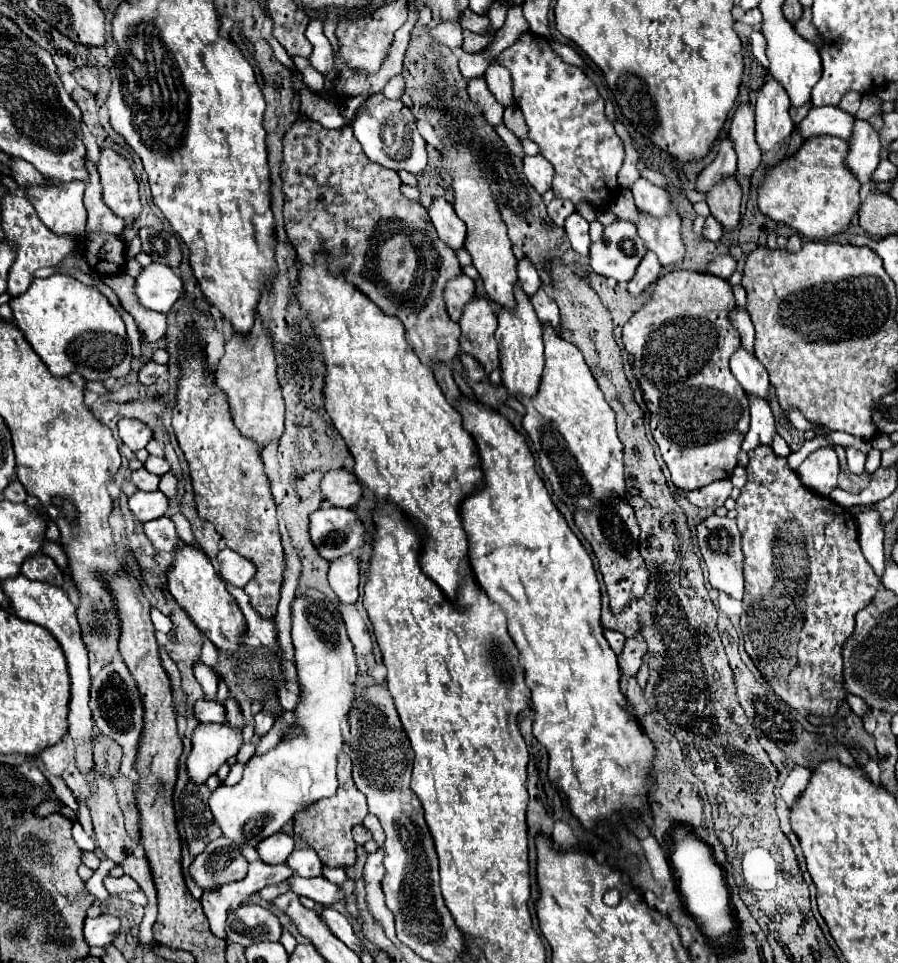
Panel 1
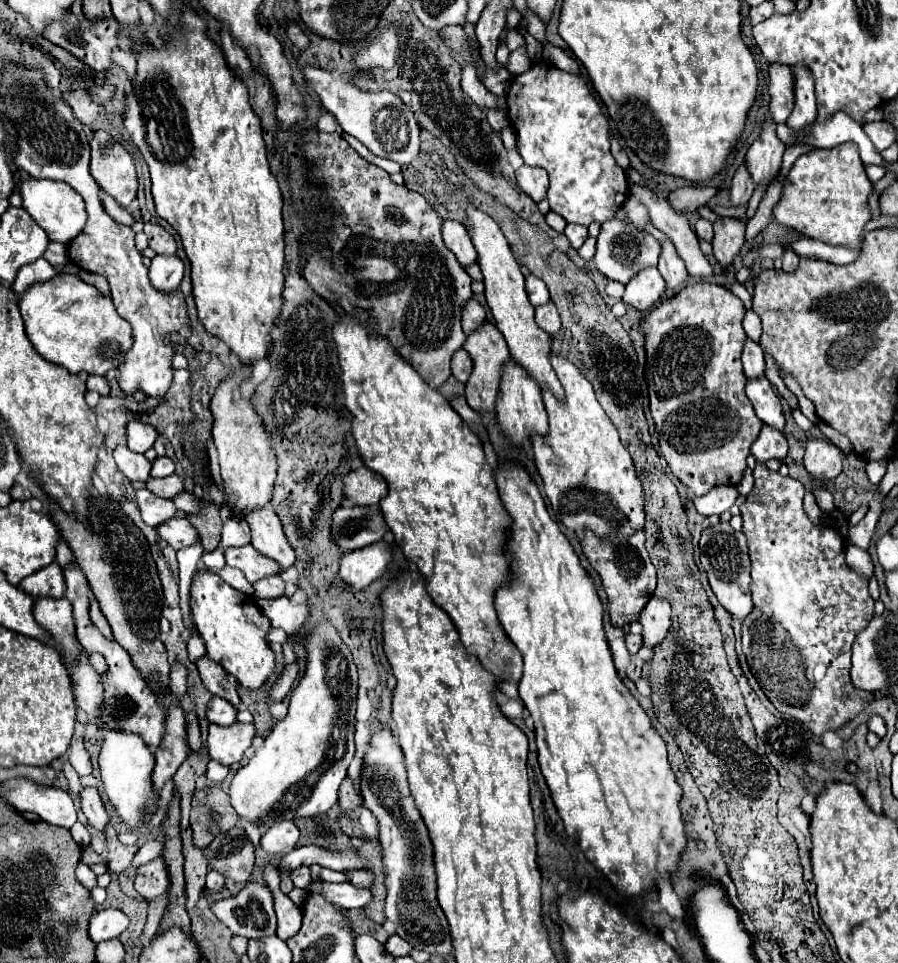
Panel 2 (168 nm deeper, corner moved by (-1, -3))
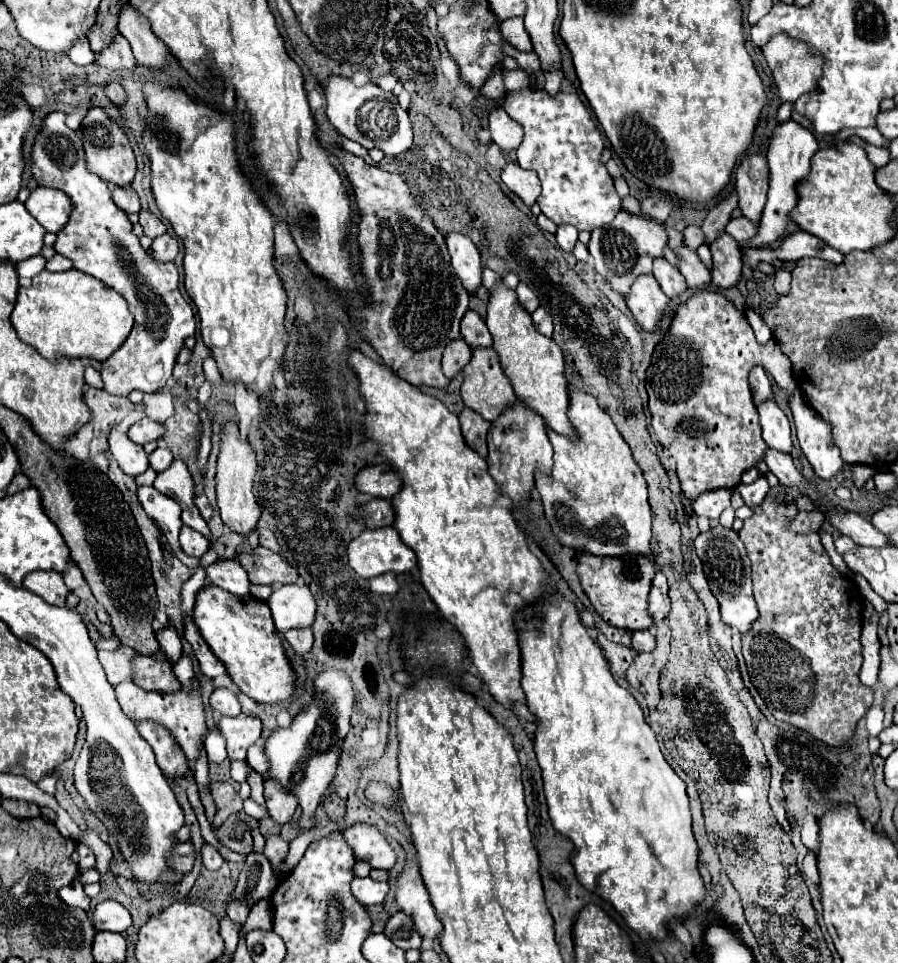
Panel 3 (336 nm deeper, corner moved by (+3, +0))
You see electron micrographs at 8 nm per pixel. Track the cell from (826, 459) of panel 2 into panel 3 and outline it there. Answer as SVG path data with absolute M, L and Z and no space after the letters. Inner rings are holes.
M797 390L791 396L789 406L805 458L811 462L819 478L833 478L841 470L843 460L839 456L839 448L835 448L831 440L829 424L821 420L821 416L807 404L803 394L799 394Z

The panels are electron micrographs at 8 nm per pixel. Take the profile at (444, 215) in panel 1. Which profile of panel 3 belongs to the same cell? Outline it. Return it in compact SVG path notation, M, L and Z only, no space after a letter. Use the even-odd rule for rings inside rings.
M449 232L447 248L449 248L451 264L457 276L461 278L463 286L467 288L467 292L475 292L475 288L481 286L481 260L477 246L471 242L471 238L459 232Z

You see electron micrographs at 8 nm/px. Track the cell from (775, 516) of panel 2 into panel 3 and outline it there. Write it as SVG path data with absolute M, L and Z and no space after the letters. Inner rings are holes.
M767 494L763 504L753 506L751 510L753 516L747 518L739 530L741 542L745 544L753 566L753 596L759 608L759 618L741 638L751 682L777 720L811 732L825 744L843 746L853 736L861 716L873 704L873 690L859 680L863 662L859 642L863 626L863 598L855 582L831 564L819 534L797 534L789 528L797 516L793 500L779 500L777 496Z

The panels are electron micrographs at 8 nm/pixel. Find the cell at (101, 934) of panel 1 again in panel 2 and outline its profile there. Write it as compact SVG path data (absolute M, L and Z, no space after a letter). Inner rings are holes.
M109 907L109 909L101 909L93 913L89 923L89 935L95 943L99 943L99 941L119 937L127 927L129 927L127 915L119 909Z

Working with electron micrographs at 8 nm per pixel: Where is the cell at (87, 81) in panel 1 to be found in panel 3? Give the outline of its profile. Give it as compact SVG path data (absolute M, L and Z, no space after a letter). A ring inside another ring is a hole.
M109 82L109 84L105 86L105 94L107 94L107 98L109 98L115 106L121 106L121 104L125 102L125 90L123 90L123 86L121 86L119 82Z

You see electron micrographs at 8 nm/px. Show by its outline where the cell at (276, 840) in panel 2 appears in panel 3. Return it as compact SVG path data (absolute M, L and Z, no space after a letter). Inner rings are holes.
M265 780L265 800L267 800L269 818L275 824L283 826L283 824L291 822L293 812L297 808L295 796L287 796L287 792L283 792L283 788L279 788L279 784L271 784L271 780Z

